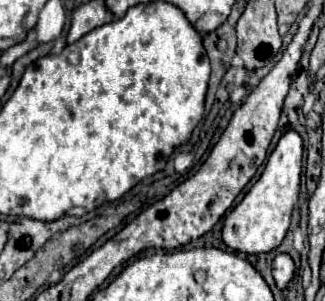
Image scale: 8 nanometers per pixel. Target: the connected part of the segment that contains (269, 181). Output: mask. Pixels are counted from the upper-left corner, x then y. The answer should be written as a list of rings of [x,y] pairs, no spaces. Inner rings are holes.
[[[287,131],[275,151],[271,153],[265,171],[261,173],[259,181],[249,189],[243,201],[225,217],[223,221],[223,243],[239,253],[259,255],[269,253],[281,245],[285,233],[289,229],[291,211],[299,197],[299,177],[301,177],[301,157],[303,157],[303,143],[297,131]]]

